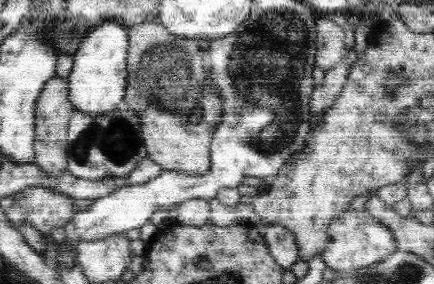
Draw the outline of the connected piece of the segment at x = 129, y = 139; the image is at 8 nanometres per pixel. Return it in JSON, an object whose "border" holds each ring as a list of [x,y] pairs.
{"border":[[[121,107],[106,114],[93,116],[80,110],[73,110],[67,131],[67,169],[83,180],[124,180],[142,160],[148,157],[144,138],[141,136],[141,124],[137,123],[134,112]]]}

